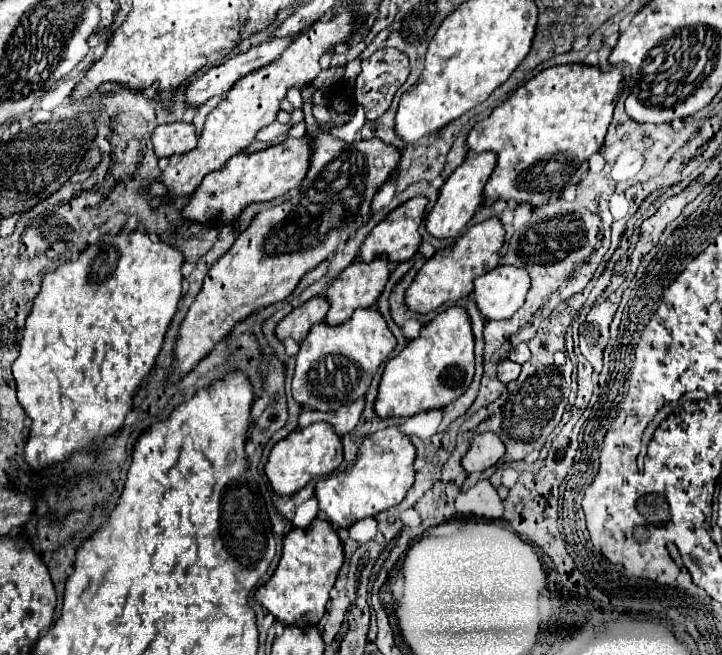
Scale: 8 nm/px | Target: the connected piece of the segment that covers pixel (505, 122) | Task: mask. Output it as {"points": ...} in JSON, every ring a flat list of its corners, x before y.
{"points":[[571,63,549,67,519,89,515,89,511,97,503,105,499,105,487,119,475,123,467,139,471,151,493,151,497,155,497,167,485,185,485,197,507,201,511,199,515,203,529,203,533,207,541,207,557,199,567,185,579,183,581,177,587,173,587,159,603,145,605,133,613,119,613,109,621,91,621,83,621,69,601,71,599,67]]}

